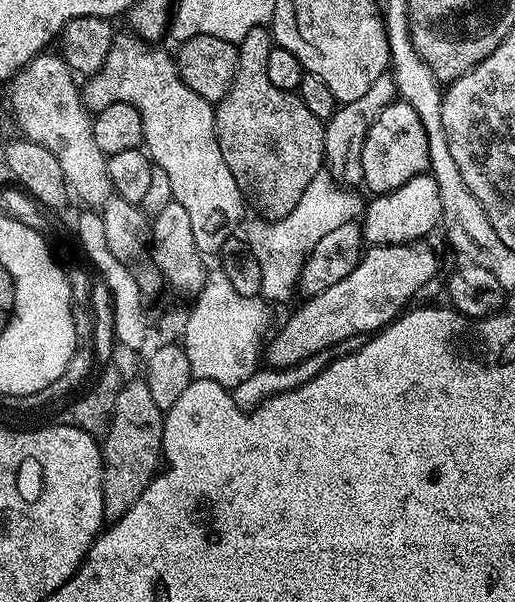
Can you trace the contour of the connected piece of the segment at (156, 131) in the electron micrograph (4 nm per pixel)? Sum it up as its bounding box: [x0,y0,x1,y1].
[80,29,247,253]

